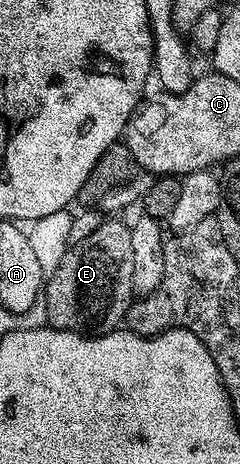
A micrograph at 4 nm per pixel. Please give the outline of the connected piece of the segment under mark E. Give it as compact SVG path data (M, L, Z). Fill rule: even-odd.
M120 219L101 220L94 232L65 252L62 263L51 270L42 289L42 305L48 312L47 324L81 335L111 333L123 322L134 300L130 274L134 250L130 228ZM52 277L52 278L50 278Z

